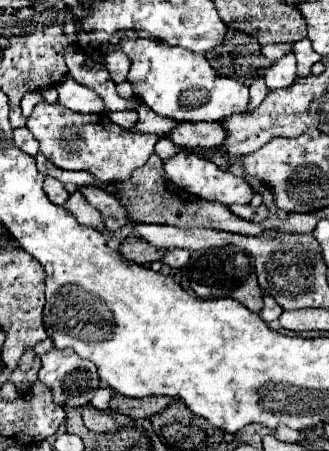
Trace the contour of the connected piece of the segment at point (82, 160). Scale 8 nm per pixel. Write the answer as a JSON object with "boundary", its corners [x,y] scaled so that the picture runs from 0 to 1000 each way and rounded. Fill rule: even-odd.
{"boundary":[[[134,220],[103,237],[97,255],[79,268],[79,282],[116,308],[122,335],[176,375],[267,379],[304,410],[334,410],[389,397],[389,388],[401,388],[407,375],[432,370],[450,357],[450,348],[468,339],[468,322],[486,308],[480,299],[462,295],[371,286],[334,273],[334,264],[316,251],[255,255],[255,251],[207,246],[176,228],[152,233]]]}

